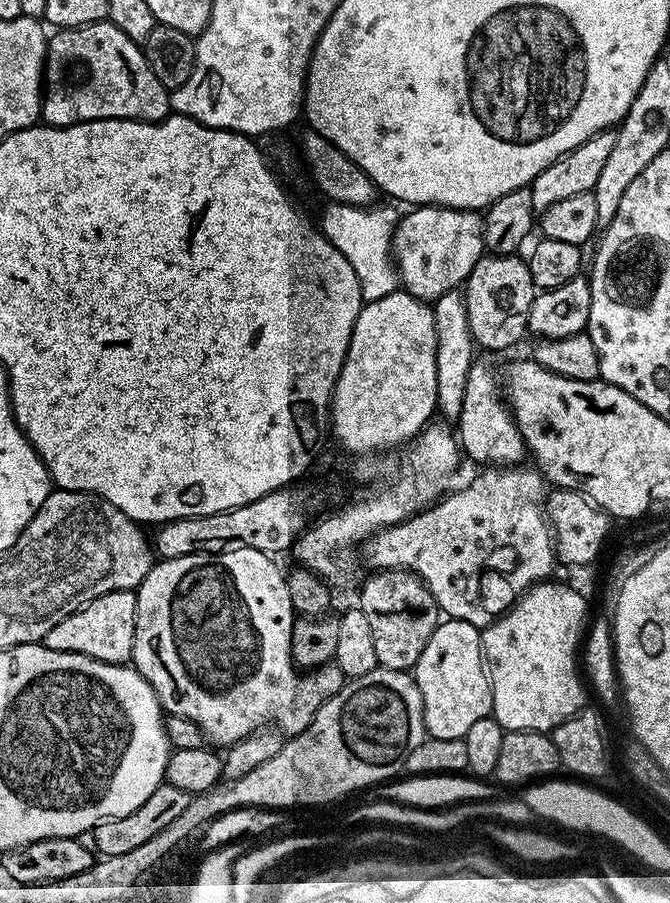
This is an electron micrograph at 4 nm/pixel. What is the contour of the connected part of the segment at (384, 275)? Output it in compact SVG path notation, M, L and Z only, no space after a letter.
M349 204L327 205L322 231L324 237L354 266L360 279L360 294L365 301L386 298L397 291L398 273L392 254L392 233L398 223L398 212L392 208L369 206L355 208Z

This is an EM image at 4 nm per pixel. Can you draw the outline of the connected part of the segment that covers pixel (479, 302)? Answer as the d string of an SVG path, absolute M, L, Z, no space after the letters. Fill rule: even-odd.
M485 255L474 266L462 291L466 302L466 314L470 322L470 334L477 345L500 352L512 348L528 332L528 315L537 289L532 286L530 270L519 255Z

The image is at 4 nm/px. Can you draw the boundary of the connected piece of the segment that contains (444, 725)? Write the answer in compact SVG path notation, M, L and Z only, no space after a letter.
M441 619L430 634L430 642L426 642L426 650L422 650L422 658L418 658L414 675L422 694L424 731L429 737L463 740L474 722L492 715L492 682L484 659L482 632L470 622Z

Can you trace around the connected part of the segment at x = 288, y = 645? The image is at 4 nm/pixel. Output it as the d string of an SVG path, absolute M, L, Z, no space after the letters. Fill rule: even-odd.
M241 546L238 550L227 552L199 552L186 554L186 558L170 558L153 563L152 569L140 583L136 593L136 629L134 630L134 650L132 651L131 667L154 690L160 700L161 709L169 716L181 716L194 722L201 730L205 741L212 746L224 744L231 746L245 739L252 732L257 732L265 726L275 725L285 737L297 736L318 714L318 710L346 683L342 670L334 662L321 664L320 667L305 671L301 674L292 662L292 621L294 611L287 589L285 573L280 573L280 568L271 555L259 552L256 549Z

